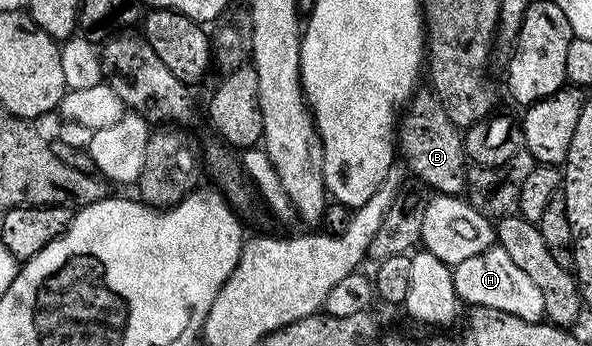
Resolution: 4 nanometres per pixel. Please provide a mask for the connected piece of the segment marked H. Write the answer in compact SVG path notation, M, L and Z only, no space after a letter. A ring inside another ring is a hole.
M493 244L486 252L478 256L470 256L470 260L462 260L452 271L454 276L454 288L460 297L461 303L469 307L485 306L501 310L507 314L518 316L527 322L538 322L544 318L544 305L542 304L542 291L514 260L510 260L509 254Z

